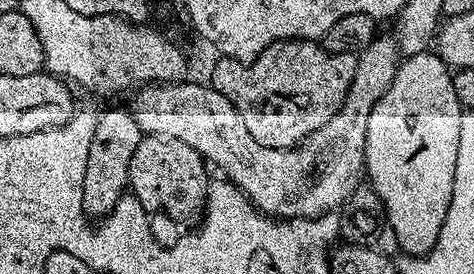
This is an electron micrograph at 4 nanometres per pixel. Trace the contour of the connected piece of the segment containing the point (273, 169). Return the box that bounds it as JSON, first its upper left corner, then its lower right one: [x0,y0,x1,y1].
[133,36,401,220]

